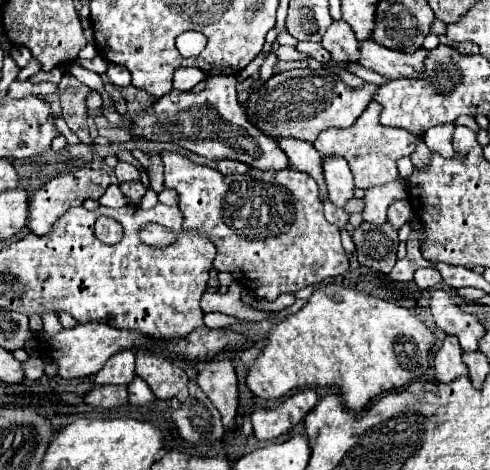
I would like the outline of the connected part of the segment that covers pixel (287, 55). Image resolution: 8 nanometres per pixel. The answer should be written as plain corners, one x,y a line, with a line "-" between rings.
282,45
276,49
276,57
278,57
280,61
296,61
296,59
306,59
306,55
298,53
294,47
282,47

